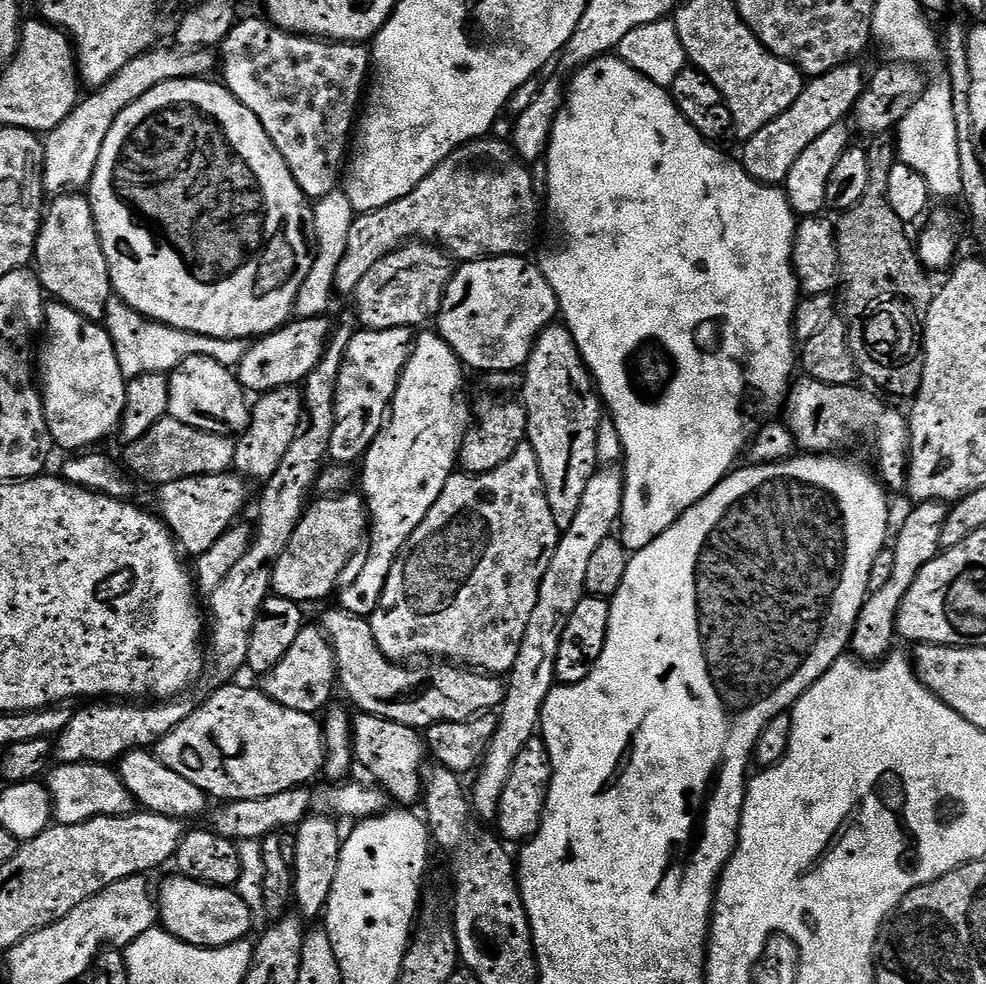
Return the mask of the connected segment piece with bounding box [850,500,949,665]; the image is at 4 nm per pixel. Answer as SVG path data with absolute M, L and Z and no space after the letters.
M931 500L925 504L917 503L913 508L916 509L901 522L900 533L897 536L895 533L894 543L891 545L894 554L892 577L878 590L870 593L852 631L851 655L865 664L875 665L893 651L892 643L898 640L896 615L902 606L902 598L906 598L906 590L914 586L914 578L918 578L922 566L926 566L926 562L930 562L942 551L940 546L942 522L946 522L949 505L938 500Z

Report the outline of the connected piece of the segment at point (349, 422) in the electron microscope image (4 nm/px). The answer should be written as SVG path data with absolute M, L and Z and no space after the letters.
M364 328L353 331L342 358L342 370L338 370L334 426L330 430L328 443L328 456L336 459L333 461L337 465L352 466L355 460L357 463L368 451L372 439L380 433L398 390L400 375L412 353L413 339L411 328Z

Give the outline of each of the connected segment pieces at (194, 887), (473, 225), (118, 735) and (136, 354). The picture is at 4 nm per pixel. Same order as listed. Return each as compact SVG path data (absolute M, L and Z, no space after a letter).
M179 874L158 884L158 920L165 932L199 948L237 944L249 935L254 912L232 888L215 888Z
M481 138L463 144L451 152L433 172L426 174L426 178L422 178L422 182L418 182L418 186L414 186L406 198L398 198L398 202L390 202L390 206L382 206L355 217L350 226L346 252L337 268L335 291L355 293L358 282L366 278L366 273L373 266L378 266L386 254L413 238L443 248L449 256L460 262L493 256L524 256L531 250L532 239L536 236L536 219L540 216L536 200L538 194L532 185L529 165L517 156L515 148L507 139Z
M181 694L163 702L88 702L77 707L66 726L54 740L54 756L61 764L115 765L127 752L148 750L197 706L191 695Z
M119 298L109 300L102 323L110 334L114 344L114 354L118 356L118 366L122 366L122 374L125 378L155 372L170 374L179 364L186 362L186 358L199 356L214 358L214 362L222 362L222 366L235 369L246 354L249 345L248 340L210 338L159 324L157 320L138 314Z

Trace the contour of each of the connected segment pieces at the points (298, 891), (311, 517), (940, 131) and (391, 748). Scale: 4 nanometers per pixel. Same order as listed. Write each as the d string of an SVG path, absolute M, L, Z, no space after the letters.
M309 814L295 829L297 850L291 866L293 875L293 890L295 907L305 921L319 917L328 907L330 890L334 886L334 874L338 874L338 858L342 843L342 831L335 819L327 814Z
M352 491L321 495L321 500L313 499L305 507L286 550L282 550L272 571L275 595L308 606L311 600L324 600L332 591L332 595L337 591L340 575L347 570L352 555L365 547L370 530L367 503L359 491Z
M948 82L942 84L929 83L925 87L924 93L914 102L910 114L902 118L900 127L894 132L894 147L899 163L910 166L910 170L918 170L922 178L926 178L926 186L930 186L933 197L955 196L959 197L963 190L961 173L961 163L958 162L958 135L954 122L953 99L951 97L951 86Z
M357 715L352 721L352 754L355 763L359 767L361 764L373 776L371 779L397 805L412 806L415 800L417 803L421 799L422 773L426 767L426 740L417 729L390 722L381 716Z

